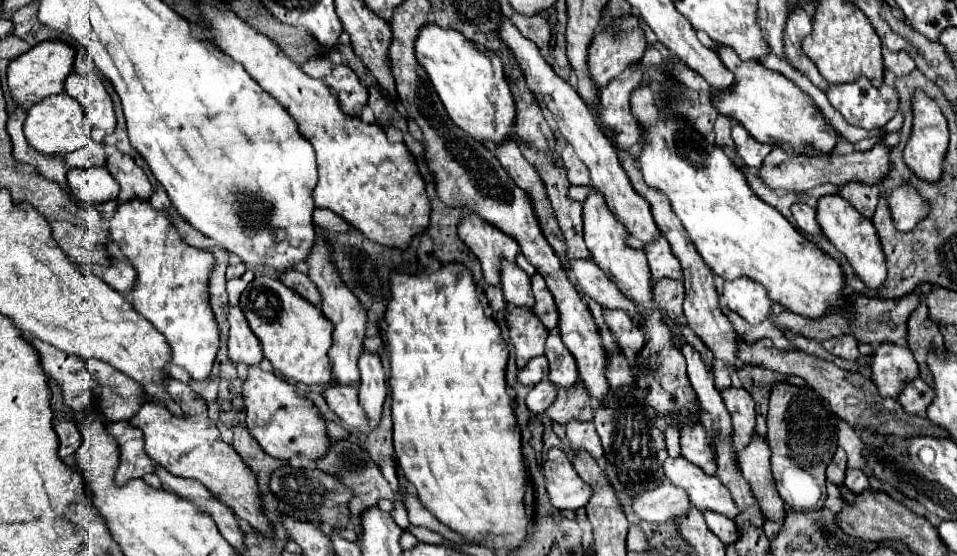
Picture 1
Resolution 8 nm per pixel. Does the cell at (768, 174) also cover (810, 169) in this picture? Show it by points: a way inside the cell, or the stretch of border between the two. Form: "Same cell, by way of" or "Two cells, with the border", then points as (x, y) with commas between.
Same cell, by way of (789, 174), (807, 174)

